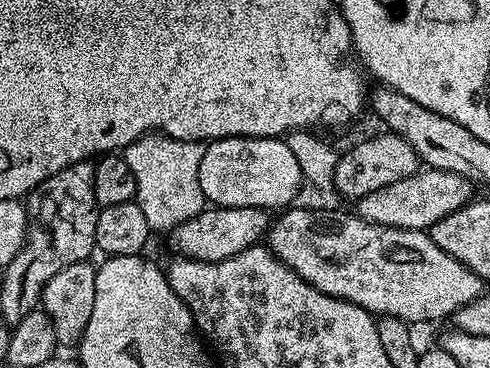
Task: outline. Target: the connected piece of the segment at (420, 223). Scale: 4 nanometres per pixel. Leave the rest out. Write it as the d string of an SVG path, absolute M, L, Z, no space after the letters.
M425 167L410 178L402 178L390 186L382 186L382 190L374 190L374 194L366 194L358 202L358 215L378 226L428 230L434 222L446 218L446 214L454 214L454 210L473 199L472 188L473 181L458 174Z

